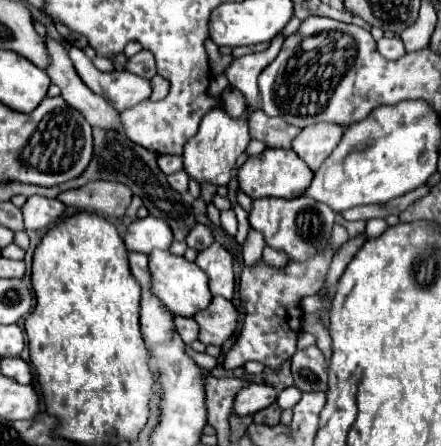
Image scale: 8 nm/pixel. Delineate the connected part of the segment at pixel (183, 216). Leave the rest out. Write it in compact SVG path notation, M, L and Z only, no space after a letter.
M94 128L94 156L92 156L88 168L76 180L64 184L62 190L64 188L84 186L84 184L88 184L92 180L118 180L122 184L128 184L128 188L132 188L132 194L138 196L144 202L148 212L152 216L156 216L156 218L162 218L172 228L174 240L184 240L188 236L190 228L196 224L194 214L192 214L192 206L188 206L182 200L182 196L168 186L166 174L156 164L156 154L146 150L140 144L134 144L120 130Z

